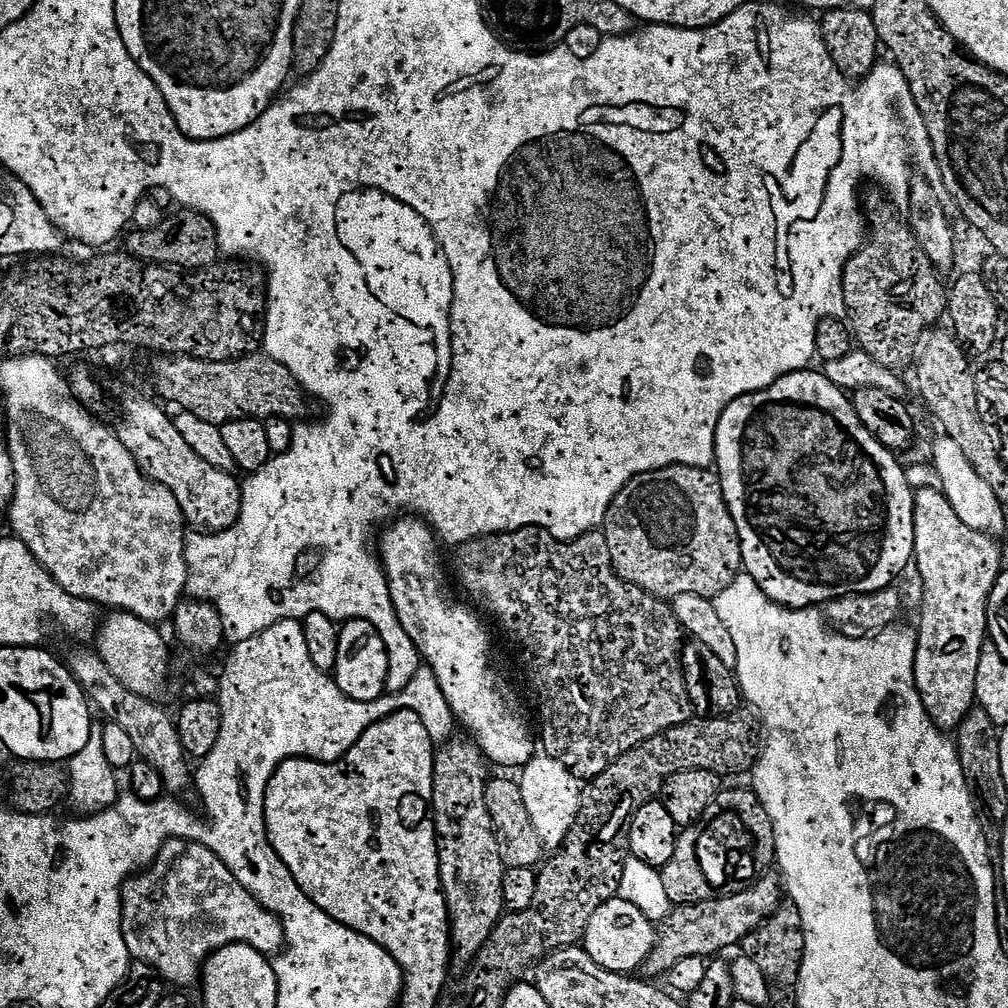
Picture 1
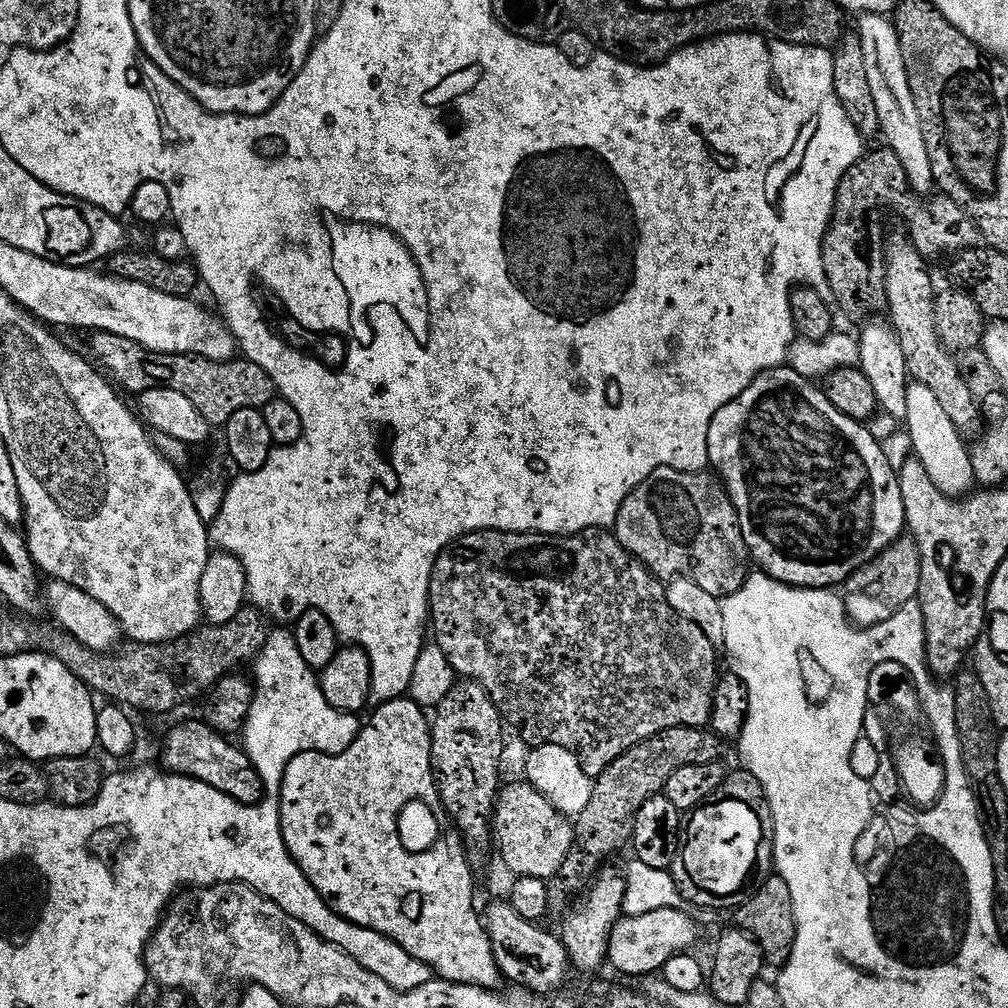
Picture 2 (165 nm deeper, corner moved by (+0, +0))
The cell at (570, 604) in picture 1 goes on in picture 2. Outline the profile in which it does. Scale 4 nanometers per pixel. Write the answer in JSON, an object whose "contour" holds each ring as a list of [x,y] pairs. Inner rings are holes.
{"contour":[[[588,528],[585,532],[574,532],[571,534],[561,534],[559,536],[548,536],[545,532],[498,532],[495,530],[485,530],[482,532],[468,532],[460,539],[448,544],[440,551],[440,556],[436,560],[436,565],[432,571],[432,585],[430,586],[430,624],[436,628],[435,643],[440,644],[442,650],[449,656],[449,662],[452,663],[453,670],[461,677],[476,680],[490,694],[494,706],[498,709],[501,717],[509,725],[512,724],[525,736],[526,739],[532,740],[533,745],[538,744],[557,744],[566,750],[570,750],[578,758],[582,770],[593,778],[602,775],[616,759],[622,754],[626,754],[634,745],[640,744],[643,740],[648,740],[652,736],[657,736],[660,732],[665,732],[671,728],[702,728],[705,727],[712,719],[712,707],[714,706],[716,683],[718,671],[716,672],[716,654],[718,648],[711,644],[710,638],[707,637],[702,628],[695,621],[688,618],[683,611],[676,612],[671,608],[670,602],[667,601],[665,585],[654,575],[653,569],[648,565],[637,560],[632,553],[625,550],[620,544],[620,539],[611,531],[601,530],[599,528]]]}

